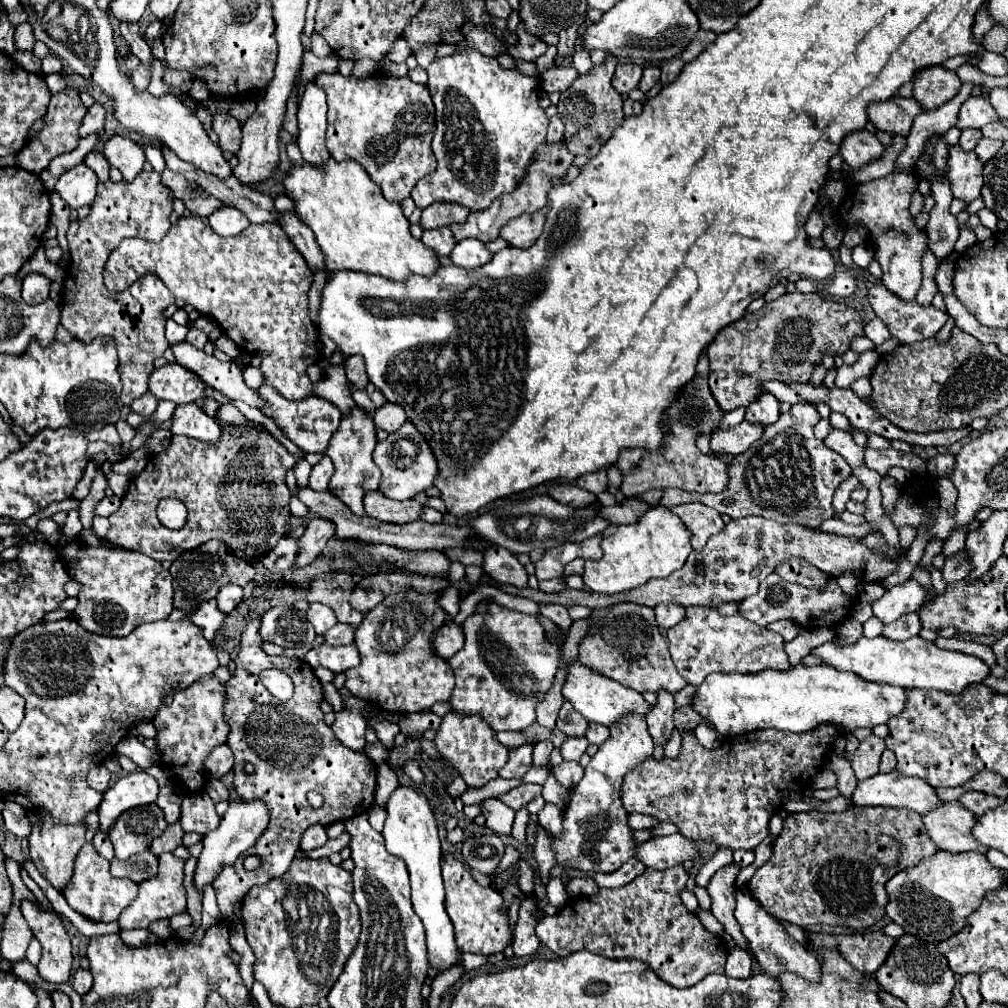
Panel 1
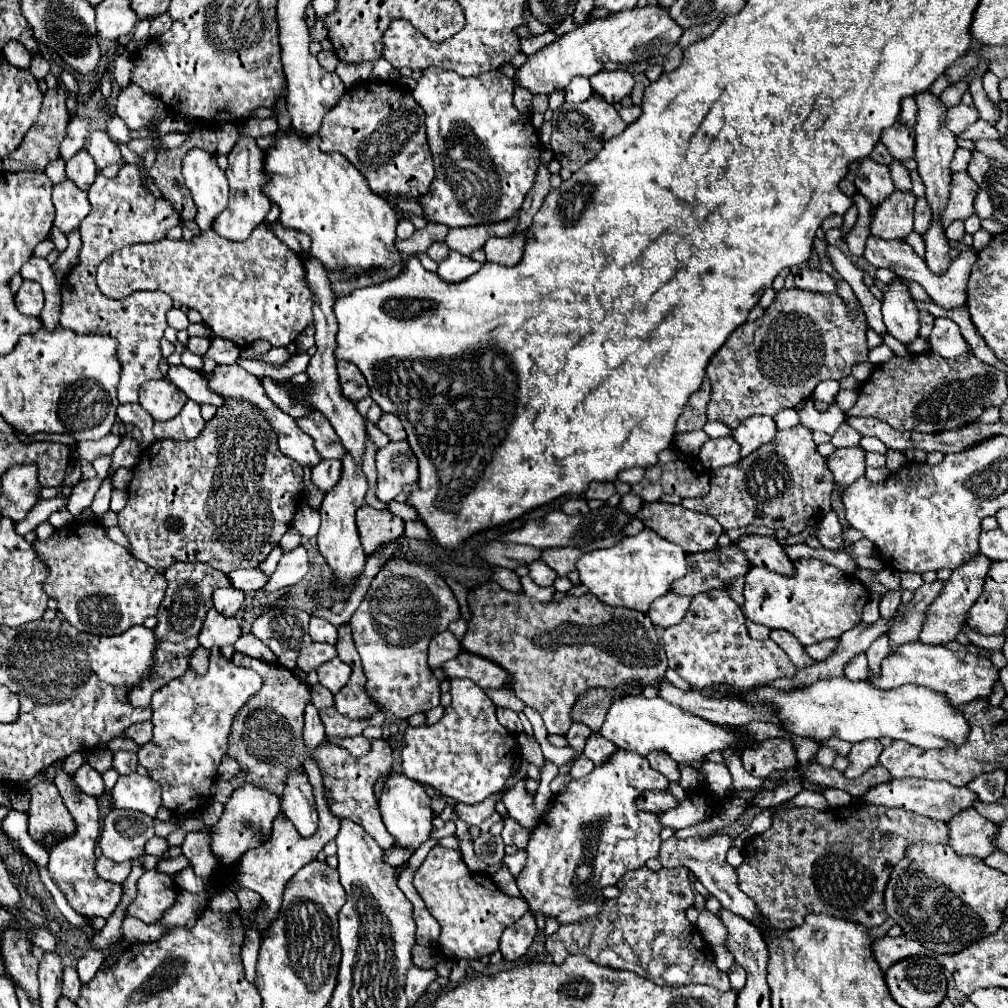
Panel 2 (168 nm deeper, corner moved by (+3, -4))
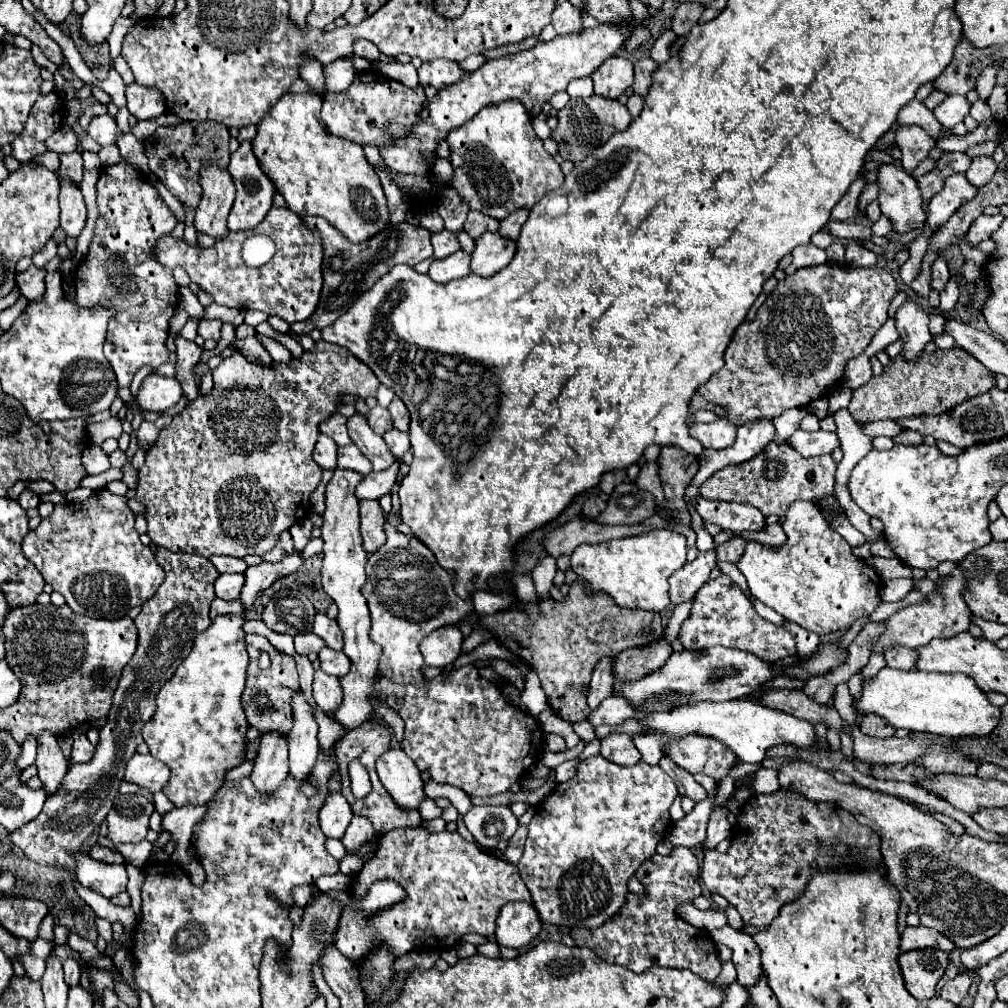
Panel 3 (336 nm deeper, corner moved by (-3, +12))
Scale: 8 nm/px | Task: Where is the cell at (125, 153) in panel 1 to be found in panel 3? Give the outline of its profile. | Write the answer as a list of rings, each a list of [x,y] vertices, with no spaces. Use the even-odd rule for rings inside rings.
[[[104,114],[104,116],[96,116],[92,118],[88,130],[86,130],[98,144],[114,144],[116,142],[116,122],[110,114]]]

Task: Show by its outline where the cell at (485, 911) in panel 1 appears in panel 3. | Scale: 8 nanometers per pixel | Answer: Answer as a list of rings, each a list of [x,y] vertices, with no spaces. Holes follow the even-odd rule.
[[[420,826],[386,832],[380,836],[376,856],[356,876],[352,896],[364,896],[368,886],[378,878],[398,880],[408,896],[404,902],[376,916],[364,916],[352,908],[342,910],[334,944],[352,962],[362,960],[378,944],[388,944],[396,956],[402,956],[414,946],[420,946],[420,940],[428,940],[428,946],[434,950],[446,950],[470,932],[492,936],[504,904],[512,900],[530,902],[530,890],[518,876],[514,864],[506,864],[478,850],[476,844],[466,842],[456,830],[434,834]]]

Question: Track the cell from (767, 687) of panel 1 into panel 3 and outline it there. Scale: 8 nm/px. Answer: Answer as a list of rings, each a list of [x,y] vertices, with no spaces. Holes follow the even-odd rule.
[[[882,668],[876,676],[866,678],[862,684],[862,694],[858,700],[852,700],[852,708],[858,716],[878,714],[894,728],[906,728],[910,732],[932,732],[946,736],[988,736],[1000,722],[1000,708],[992,706],[974,680],[966,674],[938,674],[938,672],[920,672],[920,670],[892,670]]]

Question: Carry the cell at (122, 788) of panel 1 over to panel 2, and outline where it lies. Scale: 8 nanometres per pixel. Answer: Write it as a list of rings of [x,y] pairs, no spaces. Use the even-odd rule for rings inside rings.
[[[136,772],[118,776],[118,782],[112,790],[116,808],[138,810],[152,818],[160,808],[160,794],[162,794],[162,788],[156,780],[152,780],[150,776],[140,776]]]

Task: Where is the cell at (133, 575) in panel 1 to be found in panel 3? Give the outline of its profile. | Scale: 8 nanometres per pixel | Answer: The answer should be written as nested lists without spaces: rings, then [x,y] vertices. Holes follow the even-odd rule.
[[[108,490],[94,492],[86,502],[64,502],[54,508],[48,518],[42,518],[36,530],[22,542],[24,556],[40,570],[44,580],[66,598],[66,604],[76,612],[90,618],[122,618],[130,608],[142,606],[164,580],[162,566],[156,562],[150,546],[144,546],[134,528],[134,512],[126,506],[126,496],[114,496]]]

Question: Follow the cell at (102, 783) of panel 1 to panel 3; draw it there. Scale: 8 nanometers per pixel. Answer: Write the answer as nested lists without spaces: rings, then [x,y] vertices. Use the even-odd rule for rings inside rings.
[[[76,730],[72,734],[74,744],[72,744],[72,762],[90,762],[92,754],[94,754],[94,744],[90,744],[90,740],[86,738],[84,732]]]

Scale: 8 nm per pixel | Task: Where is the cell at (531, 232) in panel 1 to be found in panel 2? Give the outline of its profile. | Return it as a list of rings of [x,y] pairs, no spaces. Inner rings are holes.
[[[516,234],[488,240],[482,248],[486,254],[486,262],[494,262],[500,266],[514,266],[516,262],[522,260],[524,240],[526,236],[516,236]]]

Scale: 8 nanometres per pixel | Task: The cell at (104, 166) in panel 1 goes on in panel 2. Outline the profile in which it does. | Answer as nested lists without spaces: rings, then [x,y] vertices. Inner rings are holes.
[[[80,150],[74,158],[66,162],[66,178],[72,180],[82,192],[88,192],[88,188],[94,184],[96,174],[96,164],[92,162],[86,150]]]

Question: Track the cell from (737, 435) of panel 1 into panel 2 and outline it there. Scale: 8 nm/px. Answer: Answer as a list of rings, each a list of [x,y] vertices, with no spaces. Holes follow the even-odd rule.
[[[730,436],[716,438],[716,440],[708,440],[702,444],[698,458],[700,458],[704,468],[718,470],[722,466],[730,466],[736,460],[740,460],[740,448]]]

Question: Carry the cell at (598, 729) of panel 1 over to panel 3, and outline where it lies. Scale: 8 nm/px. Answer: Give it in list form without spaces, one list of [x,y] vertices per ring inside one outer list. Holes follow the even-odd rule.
[[[614,732],[614,734],[606,736],[606,738],[602,738],[600,742],[602,742],[600,754],[602,754],[606,760],[614,762],[614,764],[632,766],[632,764],[636,764],[636,762],[640,760],[640,752],[636,750],[632,738],[626,736],[626,734],[622,734],[622,732],[620,732],[620,734]]]

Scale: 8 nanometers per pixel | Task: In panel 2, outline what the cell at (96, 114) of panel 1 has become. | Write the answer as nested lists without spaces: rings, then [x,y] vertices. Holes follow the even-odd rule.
[[[74,116],[66,128],[66,136],[60,142],[60,158],[62,160],[70,160],[74,154],[78,154],[78,150],[82,150],[86,138],[88,138],[88,128],[90,120],[82,118],[82,116]]]

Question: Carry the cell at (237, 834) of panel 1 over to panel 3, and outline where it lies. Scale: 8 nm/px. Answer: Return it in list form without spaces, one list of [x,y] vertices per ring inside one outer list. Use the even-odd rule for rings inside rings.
[[[276,732],[264,734],[260,738],[258,756],[254,760],[254,770],[250,780],[262,794],[270,794],[282,786],[282,780],[288,778],[288,746],[282,736]]]

